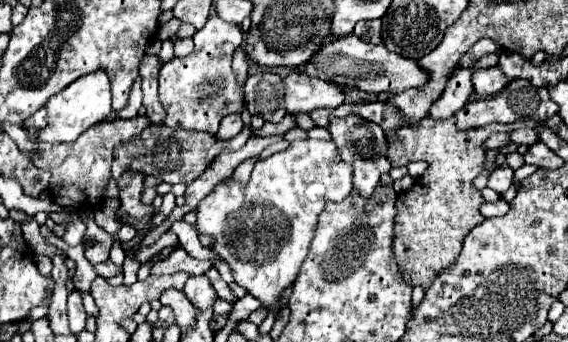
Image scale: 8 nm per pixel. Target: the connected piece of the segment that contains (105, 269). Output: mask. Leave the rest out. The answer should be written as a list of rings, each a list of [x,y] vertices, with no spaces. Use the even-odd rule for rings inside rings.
[[[107,259],[107,261],[95,265],[95,273],[101,275],[101,277],[105,277],[105,279],[109,279],[109,277],[115,277],[119,273],[119,269],[117,269],[117,265],[113,265],[113,261]]]

